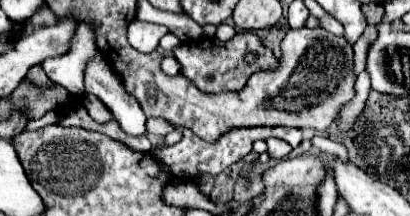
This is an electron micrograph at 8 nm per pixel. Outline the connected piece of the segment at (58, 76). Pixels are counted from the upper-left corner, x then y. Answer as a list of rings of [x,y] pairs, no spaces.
[[[80,21],[72,41],[74,45],[70,47],[66,55],[46,59],[42,63],[42,69],[54,83],[66,87],[72,95],[82,95],[84,93],[84,67],[90,61],[90,57],[98,53],[94,29],[88,23]]]

